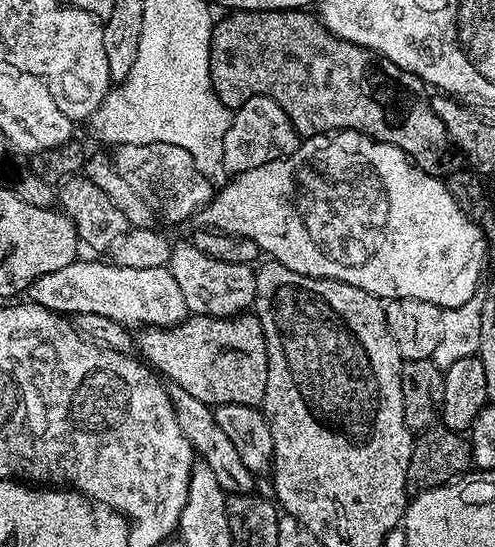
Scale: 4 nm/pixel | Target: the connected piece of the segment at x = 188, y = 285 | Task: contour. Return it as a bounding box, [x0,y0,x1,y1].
[167,242,257,316]

